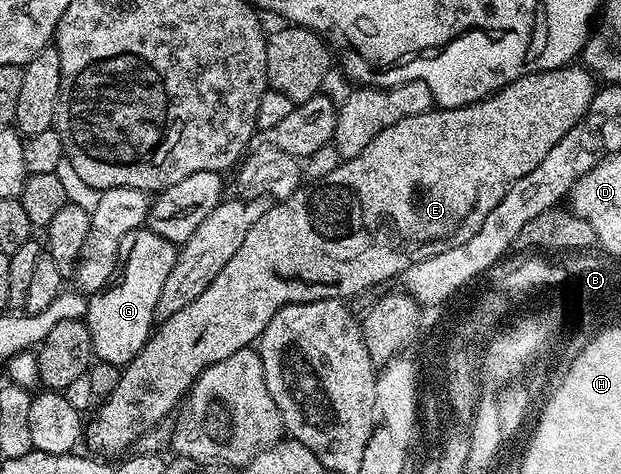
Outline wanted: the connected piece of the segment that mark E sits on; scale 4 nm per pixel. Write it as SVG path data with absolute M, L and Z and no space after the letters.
M571 63L562 65L558 69L544 69L540 73L524 75L520 79L508 83L491 97L485 97L483 101L473 101L470 105L461 105L455 109L432 107L426 113L408 115L404 119L400 119L400 123L392 123L392 127L384 127L384 131L380 131L380 135L376 135L376 139L372 139L372 143L368 143L368 147L364 147L364 151L360 151L360 155L343 160L336 167L336 171L324 175L324 179L320 179L314 184L303 184L292 195L283 197L277 203L271 204L266 213L260 215L260 219L256 219L256 223L252 223L252 227L248 227L248 235L244 235L244 243L240 243L240 247L236 247L236 255L232 255L232 259L228 259L228 263L224 263L220 275L216 275L216 279L212 279L212 283L208 283L208 287L204 287L204 295L196 295L196 299L192 299L192 303L188 303L188 307L184 307L181 311L176 311L171 317L165 318L151 332L150 338L146 341L146 346L124 366L120 375L120 383L116 383L116 391L112 391L112 395L97 406L98 414L91 421L89 418L88 424L85 426L84 445L91 449L87 450L94 455L106 455L102 453L118 453L128 448L145 429L146 425L154 425L157 421L162 421L169 415L170 411L177 405L178 400L180 403L189 394L190 389L194 386L195 379L206 370L208 365L220 363L220 359L228 359L228 355L236 355L236 351L241 349L251 348L261 337L264 327L268 327L272 315L276 315L276 311L280 311L280 307L308 301L358 297L365 289L374 289L377 285L392 280L393 277L401 278L408 267L412 267L432 255L442 253L444 250L457 245L467 245L472 239L472 235L476 235L476 231L480 231L484 219L488 219L492 207L496 207L496 203L500 203L504 199L504 195L510 190L512 183L516 179L528 175L528 171L537 167L540 159L544 159L544 155L548 155L548 151L552 151L552 147L556 147L556 143L560 143L560 139L564 139L564 135L568 135L568 131L572 131L572 127L576 127L579 119L590 110L592 99L599 88L599 82L591 70L581 64Z

